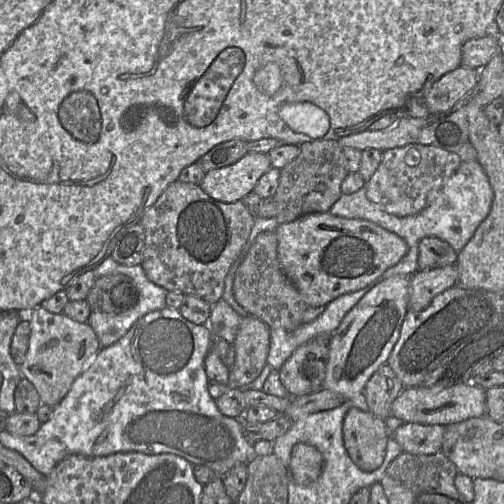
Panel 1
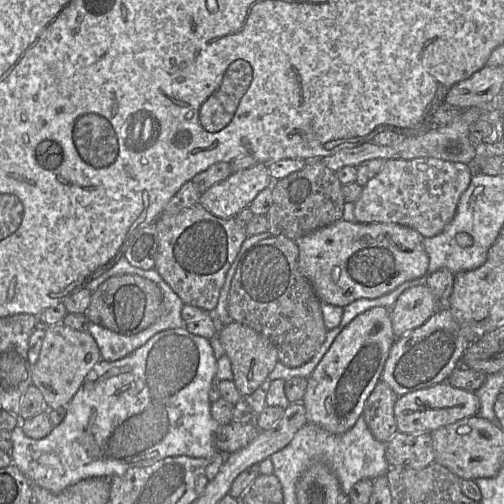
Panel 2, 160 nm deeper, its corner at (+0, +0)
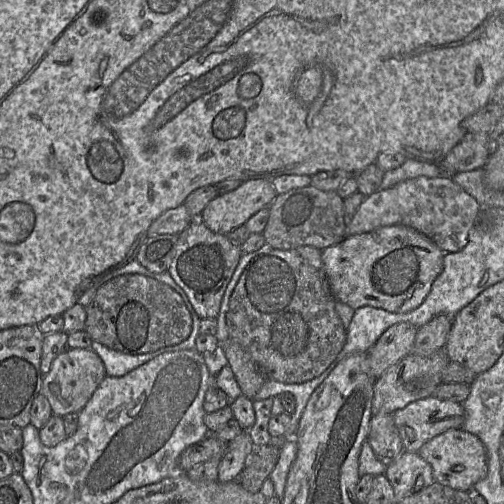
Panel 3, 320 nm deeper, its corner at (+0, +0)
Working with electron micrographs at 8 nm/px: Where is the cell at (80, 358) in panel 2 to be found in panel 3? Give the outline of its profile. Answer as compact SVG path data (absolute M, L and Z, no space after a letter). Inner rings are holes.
M67 348L53 360L49 372L44 375L41 394L48 399L54 415L79 413L106 375L104 363L94 350Z

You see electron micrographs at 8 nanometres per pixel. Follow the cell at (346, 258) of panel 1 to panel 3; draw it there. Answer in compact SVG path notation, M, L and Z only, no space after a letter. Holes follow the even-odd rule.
M404 225L386 226L371 232L346 236L338 244L321 250L326 276L336 301L353 309L372 306L395 313L410 312L424 302L433 282L443 271L444 255L445 252L431 239Z

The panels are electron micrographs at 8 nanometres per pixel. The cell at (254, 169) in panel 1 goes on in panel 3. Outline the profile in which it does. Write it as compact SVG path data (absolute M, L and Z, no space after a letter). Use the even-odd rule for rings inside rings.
M267 179L243 181L236 189L217 195L203 210L199 220L211 231L227 235L263 208L269 207L277 192Z

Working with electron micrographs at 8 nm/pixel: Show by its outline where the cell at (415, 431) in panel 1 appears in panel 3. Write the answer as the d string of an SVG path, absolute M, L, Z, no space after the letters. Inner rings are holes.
M408 451L387 466L385 476L393 487L396 503L435 481L431 465L418 453Z

